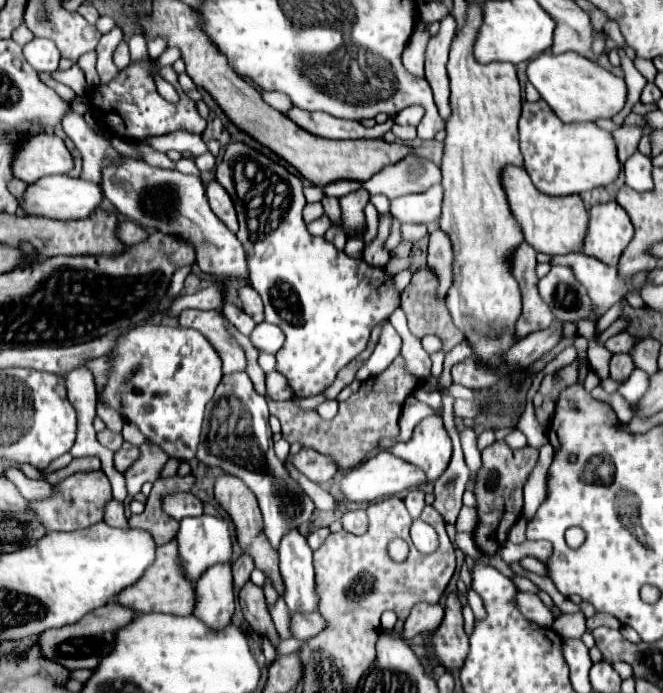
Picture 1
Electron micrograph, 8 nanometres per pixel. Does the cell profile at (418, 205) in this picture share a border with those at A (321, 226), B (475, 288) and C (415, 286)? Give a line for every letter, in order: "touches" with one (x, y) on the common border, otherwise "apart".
A: apart
B: touches (442, 201)
C: apart

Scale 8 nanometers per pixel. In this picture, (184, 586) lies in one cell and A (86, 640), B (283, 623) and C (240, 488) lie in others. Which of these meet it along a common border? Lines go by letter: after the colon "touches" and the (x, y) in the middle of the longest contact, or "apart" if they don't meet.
A: touches (128, 606)
B: apart
C: apart

